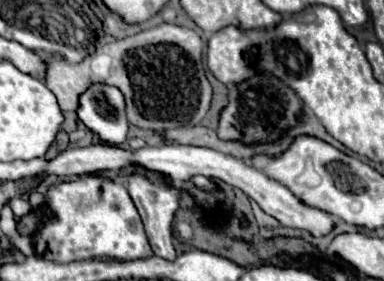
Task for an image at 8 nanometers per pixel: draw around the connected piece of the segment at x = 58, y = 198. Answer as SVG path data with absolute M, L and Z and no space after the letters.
M86 174L84 180L58 182L48 188L52 214L42 218L42 226L34 234L36 256L52 262L72 262L82 258L136 260L136 258L152 256L144 226L132 204L124 206L124 210L116 214L114 212L102 214L100 210L98 212L92 210L92 198L90 200L82 198L82 192L92 192L92 176L102 176L102 174Z

